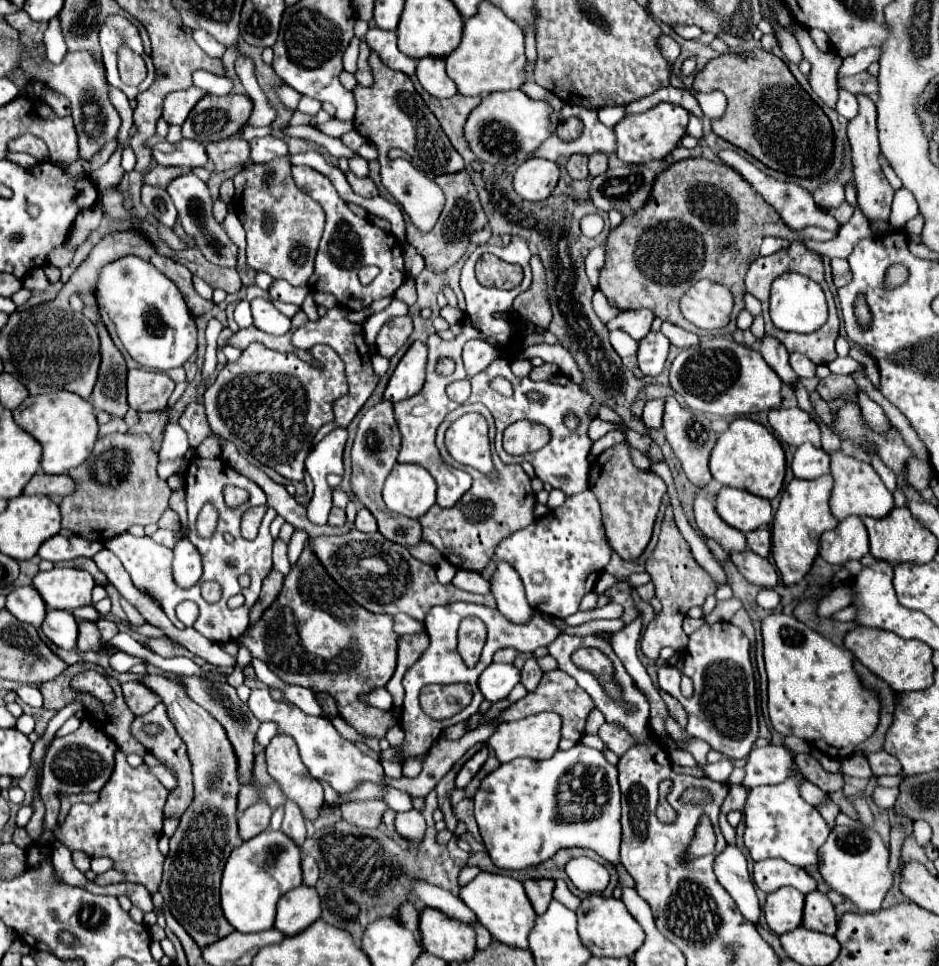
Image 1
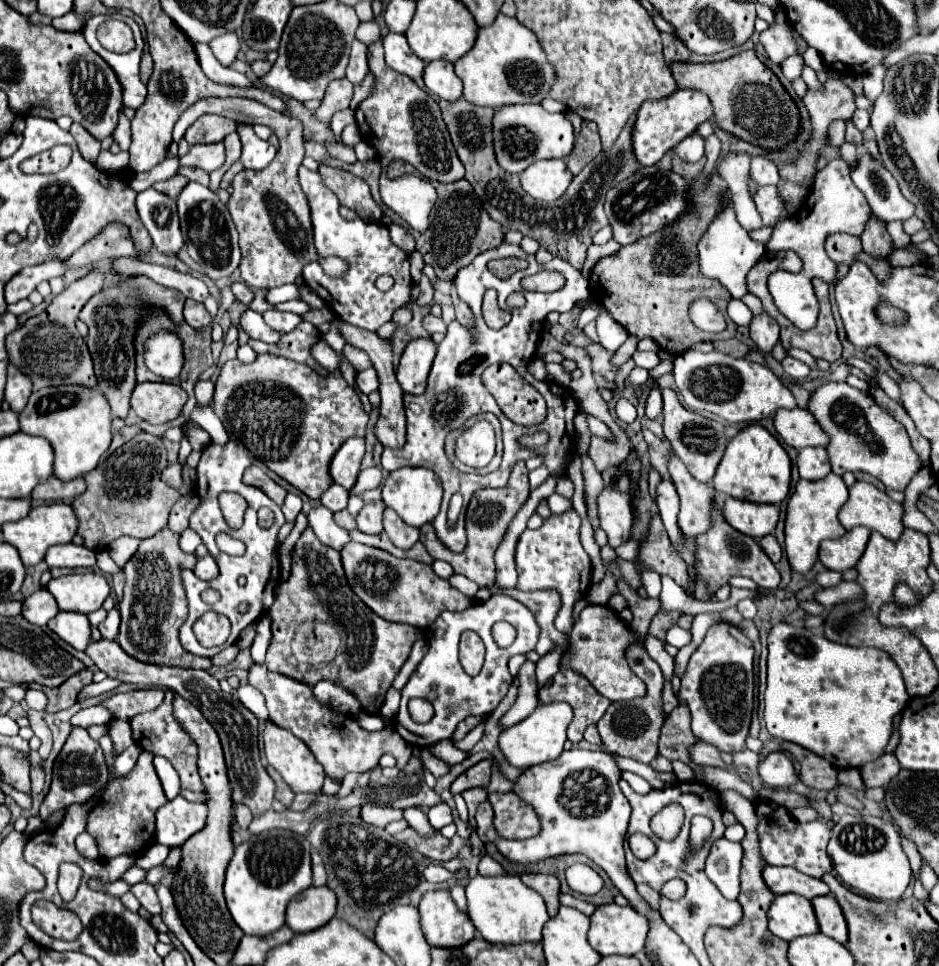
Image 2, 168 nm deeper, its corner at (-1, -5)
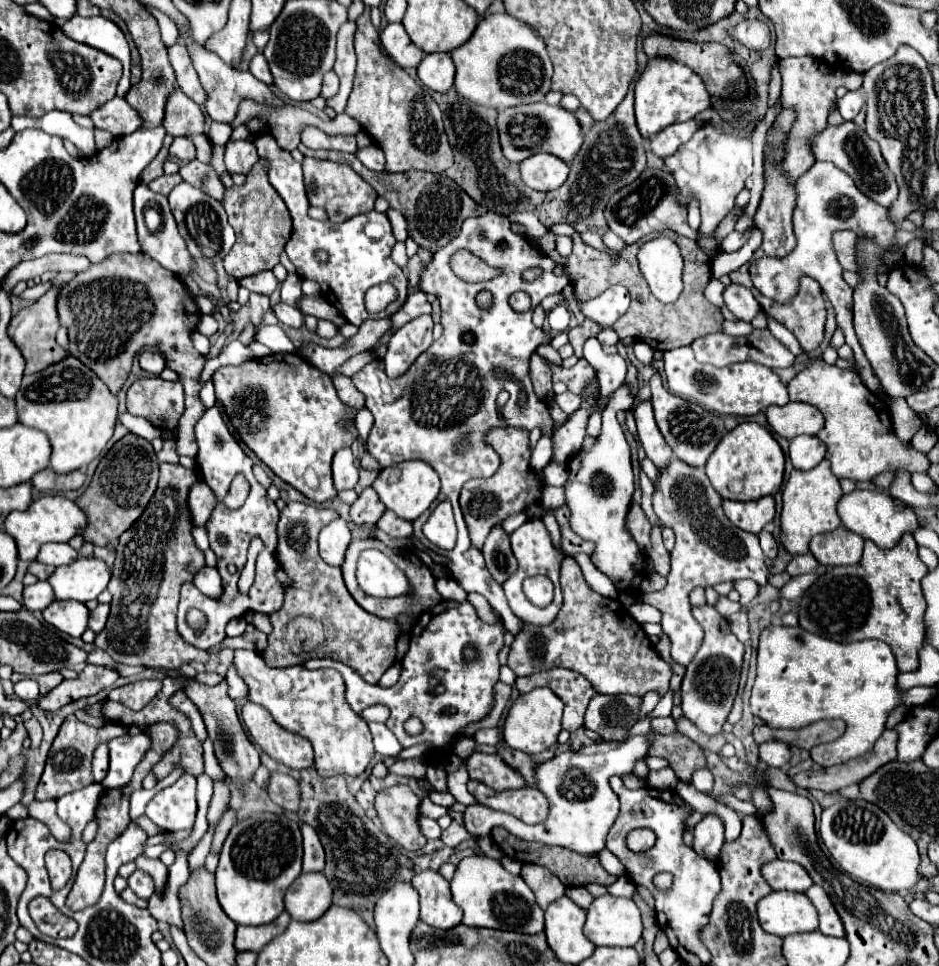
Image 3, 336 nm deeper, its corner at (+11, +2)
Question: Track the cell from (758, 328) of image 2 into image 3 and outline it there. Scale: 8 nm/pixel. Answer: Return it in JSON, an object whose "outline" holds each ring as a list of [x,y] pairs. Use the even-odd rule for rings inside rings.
{"outline":[[[729,285],[723,293],[725,297],[725,305],[727,309],[741,321],[751,323],[753,317],[757,317],[761,313],[761,305],[757,303],[757,299],[753,297],[753,293],[747,287],[741,285]]]}

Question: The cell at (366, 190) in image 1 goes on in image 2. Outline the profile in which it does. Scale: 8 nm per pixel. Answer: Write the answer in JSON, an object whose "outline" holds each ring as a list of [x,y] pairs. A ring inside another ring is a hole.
{"outline":[[[319,166],[317,172],[321,174],[323,184],[339,198],[341,206],[355,210],[357,216],[363,220],[369,222],[381,220],[383,212],[377,206],[377,202],[371,198],[369,186],[361,178],[349,174],[343,168],[329,168],[329,166]]]}

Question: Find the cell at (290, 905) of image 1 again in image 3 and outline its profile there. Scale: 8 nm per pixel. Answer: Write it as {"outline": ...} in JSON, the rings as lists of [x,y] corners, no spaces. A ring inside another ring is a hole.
{"outline":[[[301,873],[285,893],[285,911],[291,919],[319,919],[331,905],[333,889],[323,873]]]}

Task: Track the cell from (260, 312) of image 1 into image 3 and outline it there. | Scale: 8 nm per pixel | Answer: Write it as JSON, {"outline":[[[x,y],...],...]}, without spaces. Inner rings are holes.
{"outline":[[[277,303],[273,307],[273,313],[283,325],[291,325],[291,327],[301,327],[303,325],[303,313],[285,305],[285,303]]]}

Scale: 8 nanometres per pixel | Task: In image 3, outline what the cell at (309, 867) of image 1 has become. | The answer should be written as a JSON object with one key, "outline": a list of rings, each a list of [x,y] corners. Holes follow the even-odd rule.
{"outline":[[[301,825],[301,833],[303,833],[303,871],[305,873],[323,871],[325,853],[315,829],[311,829],[311,825]]]}

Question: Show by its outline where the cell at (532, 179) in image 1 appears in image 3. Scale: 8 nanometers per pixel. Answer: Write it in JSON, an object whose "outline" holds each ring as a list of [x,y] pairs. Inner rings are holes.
{"outline":[[[537,153],[519,163],[521,181],[535,191],[553,191],[565,183],[569,175],[569,165],[555,155]]]}

